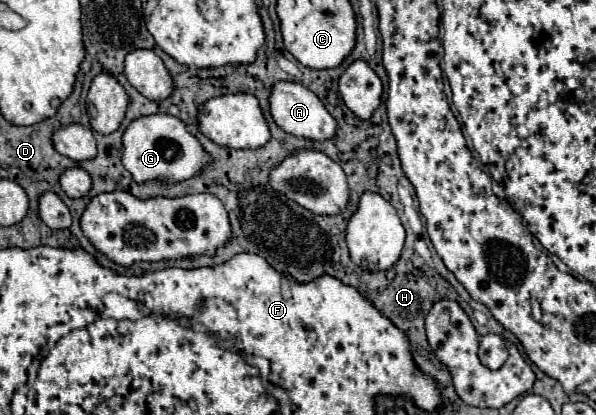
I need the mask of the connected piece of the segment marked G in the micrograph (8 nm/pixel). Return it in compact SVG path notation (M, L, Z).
M145 115L129 123L123 133L123 165L133 175L135 181L165 179L183 181L197 173L209 163L209 153L199 145L199 141L187 131L185 123L173 115Z

